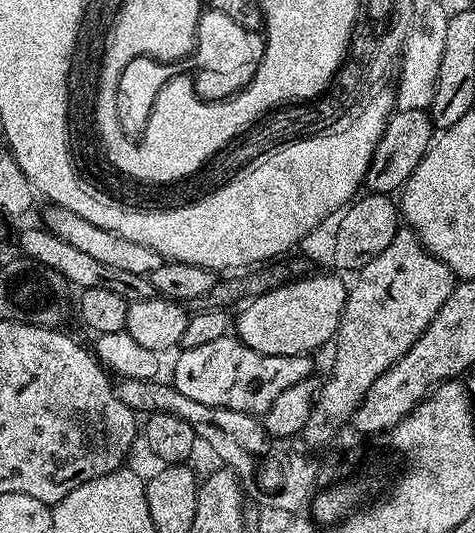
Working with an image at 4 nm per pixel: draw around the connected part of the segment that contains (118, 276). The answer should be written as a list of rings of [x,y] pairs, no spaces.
[[[38,226],[38,228],[32,229],[31,232],[20,233],[18,244],[22,247],[21,255],[25,259],[34,260],[37,264],[48,266],[51,273],[65,277],[75,289],[113,290],[127,302],[147,300],[156,294],[147,277],[140,274],[128,274],[126,271],[116,270],[112,266],[104,266],[104,262],[96,262],[96,258],[84,254],[81,250],[76,250],[76,246],[64,242],[64,238],[56,238],[56,234],[52,234],[44,226]]]

